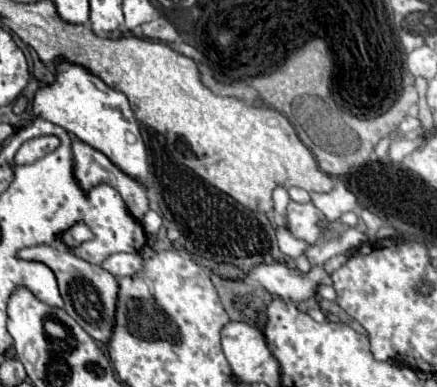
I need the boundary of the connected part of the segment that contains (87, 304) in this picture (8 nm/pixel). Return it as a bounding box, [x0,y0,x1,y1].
[17,245,117,343]

